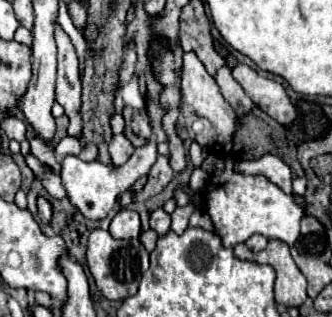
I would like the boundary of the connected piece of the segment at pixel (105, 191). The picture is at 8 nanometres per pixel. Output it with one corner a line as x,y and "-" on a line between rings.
149,141
147,145
135,149
131,159
121,167
107,167
99,161
85,163
75,155
67,155
67,157
61,159
61,173
59,175
61,175
61,183
63,183
71,203
79,209
79,213
83,213
87,219
103,219
103,217
107,217
107,213
117,203
117,197
123,191
127,191
139,177
149,173
155,159
157,159
155,141

